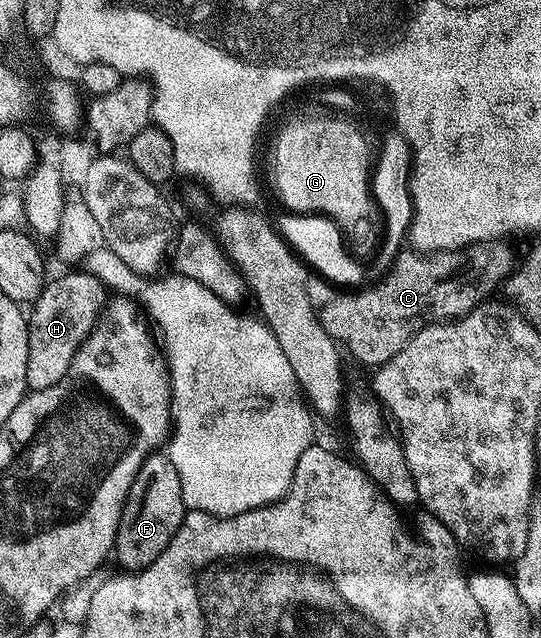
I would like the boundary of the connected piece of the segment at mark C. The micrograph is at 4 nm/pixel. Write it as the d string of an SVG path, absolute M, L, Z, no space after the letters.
M505 240L476 242L458 250L398 249L393 265L384 271L385 278L379 279L374 286L358 289L358 294L337 294L326 300L325 307L319 310L323 328L348 357L350 354L355 361L370 368L382 366L425 326L434 322L452 322L482 305L484 298L481 297L498 284L513 264L513 250L507 243Z

